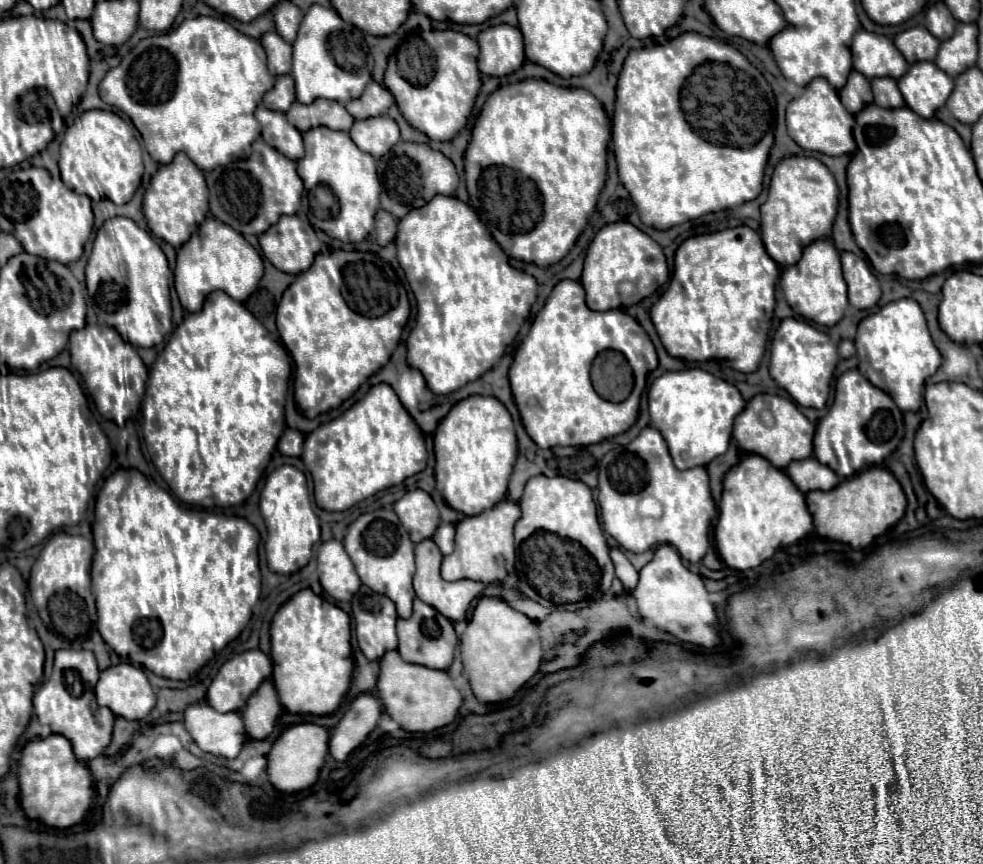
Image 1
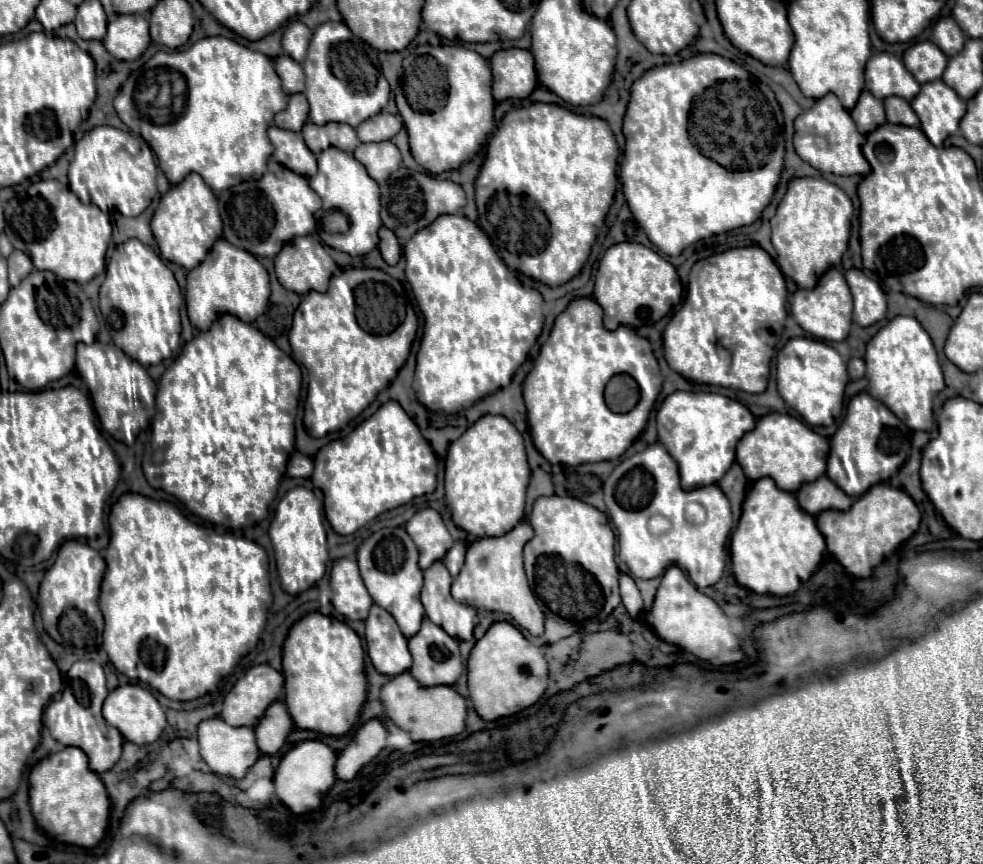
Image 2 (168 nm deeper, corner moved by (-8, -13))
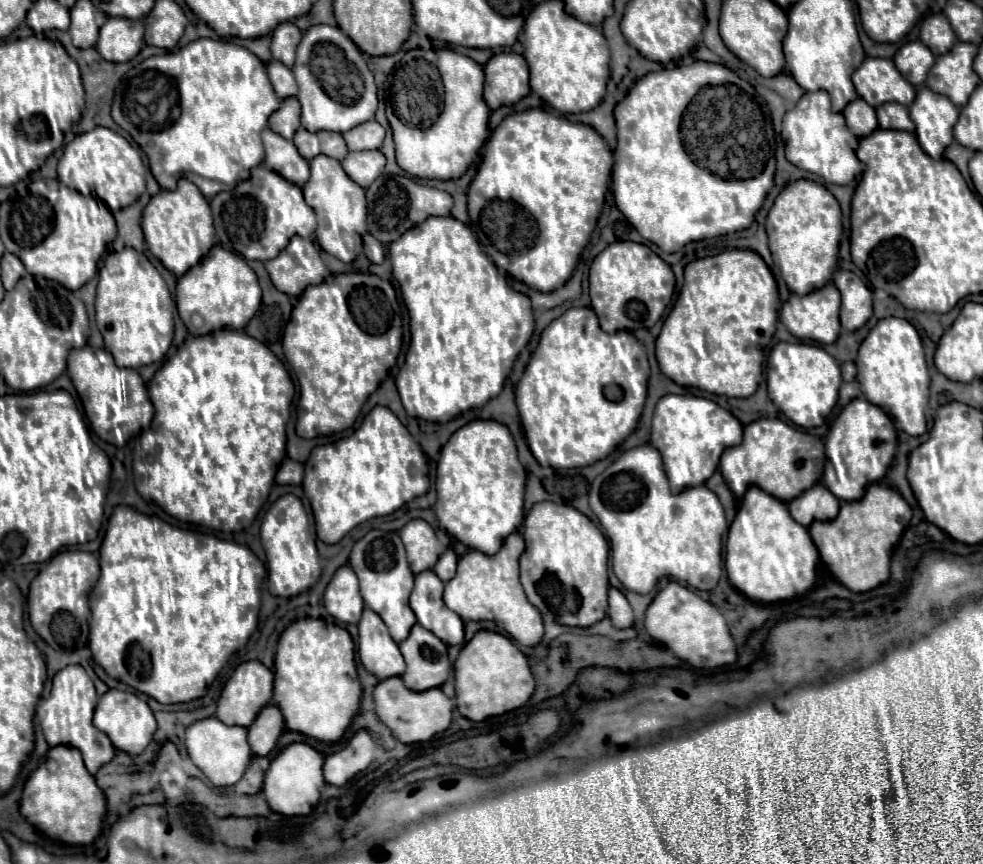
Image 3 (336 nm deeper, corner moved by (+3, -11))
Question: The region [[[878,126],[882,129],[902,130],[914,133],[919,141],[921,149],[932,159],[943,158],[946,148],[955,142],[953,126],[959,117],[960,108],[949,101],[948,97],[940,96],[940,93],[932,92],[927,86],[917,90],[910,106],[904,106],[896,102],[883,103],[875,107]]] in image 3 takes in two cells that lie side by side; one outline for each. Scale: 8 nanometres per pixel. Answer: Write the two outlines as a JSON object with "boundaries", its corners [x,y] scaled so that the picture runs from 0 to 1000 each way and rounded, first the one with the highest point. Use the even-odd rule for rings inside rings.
{"boundaries":[[[[941,98],[933,104],[923,125],[937,172],[948,184],[959,183],[962,171],[972,164],[969,146],[976,135],[977,125],[965,117],[964,112],[948,106]]],[[[903,118],[890,124],[890,127],[894,148],[931,153],[931,145],[925,135],[923,123]]]]}

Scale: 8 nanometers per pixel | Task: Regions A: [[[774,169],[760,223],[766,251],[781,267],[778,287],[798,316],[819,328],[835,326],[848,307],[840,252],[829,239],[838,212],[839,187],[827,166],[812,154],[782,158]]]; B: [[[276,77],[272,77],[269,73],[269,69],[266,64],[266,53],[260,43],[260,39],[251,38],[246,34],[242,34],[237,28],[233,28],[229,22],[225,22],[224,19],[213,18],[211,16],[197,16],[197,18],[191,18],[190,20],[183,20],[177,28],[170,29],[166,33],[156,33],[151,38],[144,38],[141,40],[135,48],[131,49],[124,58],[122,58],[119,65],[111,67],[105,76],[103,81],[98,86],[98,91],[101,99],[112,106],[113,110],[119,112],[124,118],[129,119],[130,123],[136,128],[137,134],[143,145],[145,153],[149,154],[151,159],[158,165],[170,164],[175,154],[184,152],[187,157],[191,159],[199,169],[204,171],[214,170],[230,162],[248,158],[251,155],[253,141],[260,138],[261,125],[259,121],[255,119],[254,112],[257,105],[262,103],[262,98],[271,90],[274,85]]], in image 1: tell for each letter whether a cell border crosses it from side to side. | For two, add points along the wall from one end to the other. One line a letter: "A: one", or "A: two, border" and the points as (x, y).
A: two, border (828, 238), (822, 237), (811, 241), (801, 250), (800, 257), (795, 263), (781, 268)
B: one

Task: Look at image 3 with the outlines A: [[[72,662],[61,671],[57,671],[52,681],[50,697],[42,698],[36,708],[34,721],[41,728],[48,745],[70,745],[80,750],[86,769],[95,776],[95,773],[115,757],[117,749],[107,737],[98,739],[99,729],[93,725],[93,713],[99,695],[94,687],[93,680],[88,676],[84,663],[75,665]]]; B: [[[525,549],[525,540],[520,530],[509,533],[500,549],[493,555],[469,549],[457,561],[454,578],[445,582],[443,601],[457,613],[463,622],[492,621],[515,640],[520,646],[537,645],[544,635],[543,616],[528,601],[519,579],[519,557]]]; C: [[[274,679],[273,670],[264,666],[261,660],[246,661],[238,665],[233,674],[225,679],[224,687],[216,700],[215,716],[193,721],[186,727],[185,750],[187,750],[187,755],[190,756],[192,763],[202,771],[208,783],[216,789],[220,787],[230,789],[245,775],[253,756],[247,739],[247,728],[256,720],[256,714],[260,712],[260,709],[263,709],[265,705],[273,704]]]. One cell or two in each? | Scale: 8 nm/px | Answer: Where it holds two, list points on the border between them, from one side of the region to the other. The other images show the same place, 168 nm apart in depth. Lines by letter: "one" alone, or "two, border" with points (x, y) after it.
A: one
B: one
C: two, border (215, 716), (225, 724), (246, 728)

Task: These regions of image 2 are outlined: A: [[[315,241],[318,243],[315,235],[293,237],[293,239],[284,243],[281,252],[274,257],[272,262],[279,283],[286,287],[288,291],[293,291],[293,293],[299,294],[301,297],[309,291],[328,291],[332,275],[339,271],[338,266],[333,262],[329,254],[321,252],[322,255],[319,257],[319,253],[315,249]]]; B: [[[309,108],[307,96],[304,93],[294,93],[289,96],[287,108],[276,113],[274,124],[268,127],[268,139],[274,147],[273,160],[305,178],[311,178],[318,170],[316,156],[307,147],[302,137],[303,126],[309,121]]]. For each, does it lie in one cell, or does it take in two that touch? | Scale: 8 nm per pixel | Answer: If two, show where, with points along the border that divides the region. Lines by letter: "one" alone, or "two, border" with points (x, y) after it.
A: one
B: two, border (273, 124), (287, 129), (301, 134)

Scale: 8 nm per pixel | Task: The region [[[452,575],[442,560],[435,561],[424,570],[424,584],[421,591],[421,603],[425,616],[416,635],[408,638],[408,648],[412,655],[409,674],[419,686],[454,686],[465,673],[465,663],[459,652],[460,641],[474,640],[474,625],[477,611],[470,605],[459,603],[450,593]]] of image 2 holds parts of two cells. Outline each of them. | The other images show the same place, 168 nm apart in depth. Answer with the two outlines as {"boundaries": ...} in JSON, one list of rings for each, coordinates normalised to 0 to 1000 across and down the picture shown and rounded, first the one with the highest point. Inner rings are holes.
{"boundaries":[[[[450,648],[443,649],[431,660],[428,698],[432,713],[465,742],[482,741],[485,707],[478,700],[467,698],[458,686],[460,666]]],[[[431,714],[428,727],[423,735],[415,738],[415,750],[419,758],[419,771],[416,780],[423,786],[426,794],[462,794],[473,779],[473,767],[467,755],[468,744],[455,735],[446,723],[442,723],[435,714]]]]}

